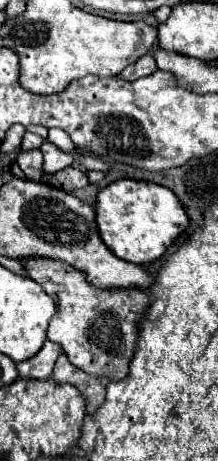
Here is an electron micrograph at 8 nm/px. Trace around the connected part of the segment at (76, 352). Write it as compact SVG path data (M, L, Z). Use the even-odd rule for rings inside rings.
M54 259L22 261L30 279L42 285L56 299L56 315L48 327L48 339L62 345L66 357L74 365L94 377L120 381L128 375L128 365L136 351L138 321L146 317L150 305L142 289L98 289L90 287L82 271ZM60 269L60 273L54 273Z

